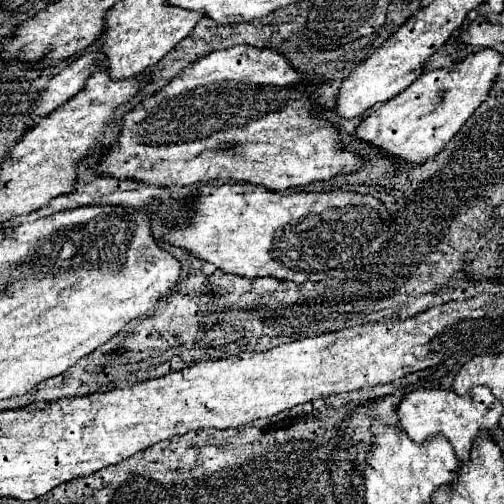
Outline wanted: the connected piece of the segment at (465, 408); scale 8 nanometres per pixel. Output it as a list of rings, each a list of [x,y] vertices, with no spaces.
[[[477,386],[477,390],[473,388],[469,396],[459,396],[453,390],[419,388],[409,392],[401,400],[397,414],[401,428],[407,432],[407,436],[413,442],[421,444],[433,436],[441,436],[451,442],[459,462],[467,462],[471,454],[471,444],[479,434],[487,432],[489,436],[495,436],[495,430],[499,428],[501,422],[499,418],[503,414],[503,404],[485,386]]]

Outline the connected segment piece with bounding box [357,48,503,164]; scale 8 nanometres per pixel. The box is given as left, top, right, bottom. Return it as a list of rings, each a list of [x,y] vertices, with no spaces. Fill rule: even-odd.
[[[483,48],[447,68],[425,70],[425,74],[415,80],[407,90],[371,110],[357,128],[357,138],[377,146],[391,156],[399,156],[409,164],[425,162],[445,148],[445,144],[487,98],[501,64],[501,52],[493,48]]]

